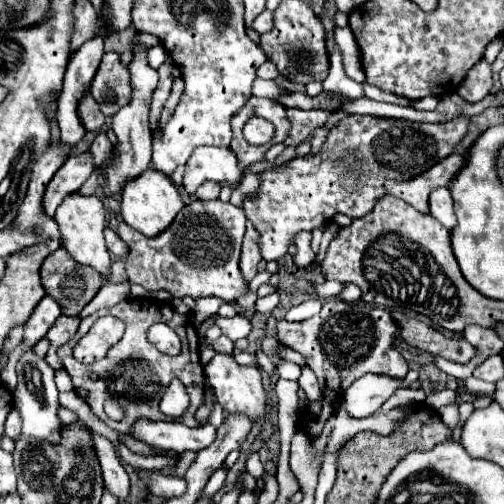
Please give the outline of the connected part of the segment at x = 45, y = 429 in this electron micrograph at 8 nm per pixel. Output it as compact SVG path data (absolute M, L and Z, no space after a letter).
M34 347L26 349L16 365L18 373L18 387L14 393L14 407L22 415L22 435L36 439L36 441L50 441L58 443L60 441L60 419L56 415L58 409L58 389L54 383L54 369L46 363L44 357L34 353Z

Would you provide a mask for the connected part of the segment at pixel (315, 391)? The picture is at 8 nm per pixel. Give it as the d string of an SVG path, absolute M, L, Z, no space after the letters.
M302 367L302 375L300 375L300 379L298 379L298 385L300 385L300 389L304 389L304 393L306 393L306 397L308 397L310 401L318 401L318 399L322 397L320 383L318 383L316 375L314 375L308 367Z

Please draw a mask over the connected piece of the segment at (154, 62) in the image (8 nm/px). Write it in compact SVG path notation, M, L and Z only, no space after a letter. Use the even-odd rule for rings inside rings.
M156 45L156 47L152 47L150 53L148 53L148 63L150 63L154 69L158 69L166 57L168 57L168 55L166 55L166 51L162 49L162 45Z

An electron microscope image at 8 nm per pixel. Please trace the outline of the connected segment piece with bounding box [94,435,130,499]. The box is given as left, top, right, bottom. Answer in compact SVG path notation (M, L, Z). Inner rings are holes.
M94 435L94 447L96 447L96 455L100 459L100 467L104 473L106 491L110 491L118 499L128 499L130 479L128 479L128 473L126 473L122 461L118 459L118 455L114 451L114 445L102 435Z

